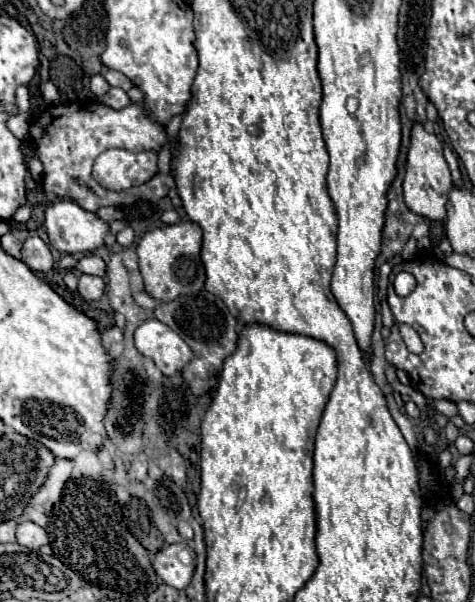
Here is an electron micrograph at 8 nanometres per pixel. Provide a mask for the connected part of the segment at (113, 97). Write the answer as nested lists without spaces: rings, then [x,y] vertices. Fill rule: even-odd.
[[[111,87],[109,93],[107,93],[101,101],[103,101],[105,105],[113,107],[113,109],[123,109],[123,107],[127,107],[127,105],[131,103],[129,95],[127,95],[123,89],[117,89],[117,87]]]

